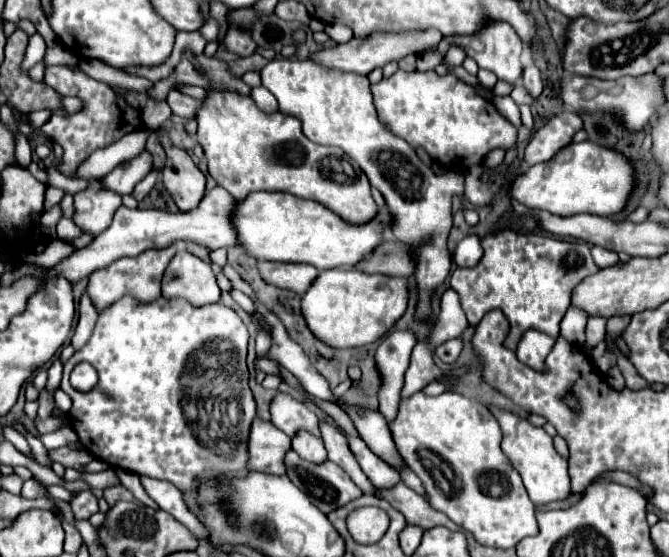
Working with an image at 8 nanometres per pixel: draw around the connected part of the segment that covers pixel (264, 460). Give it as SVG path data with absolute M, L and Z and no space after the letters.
M259 417L251 423L251 433L247 441L247 469L249 471L263 471L273 475L285 473L285 451L289 451L291 439L277 431L277 427L271 425L271 421L263 421Z

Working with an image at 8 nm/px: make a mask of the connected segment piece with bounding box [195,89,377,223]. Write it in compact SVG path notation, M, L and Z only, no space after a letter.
M207 89L207 97L199 105L195 113L197 121L197 143L203 147L205 157L209 159L209 175L215 183L227 189L237 201L243 201L251 191L283 191L295 197L313 199L325 203L337 215L345 215L349 223L365 223L365 219L373 219L377 215L377 205L371 197L371 185L345 151L339 147L325 147L309 141L303 131L301 123L295 117L287 117L283 113L263 113L251 97L245 97L235 91L211 91Z

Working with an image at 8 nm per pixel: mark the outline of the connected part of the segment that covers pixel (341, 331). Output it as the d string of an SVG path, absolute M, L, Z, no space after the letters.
M359 269L321 271L303 295L305 321L313 335L331 347L363 347L381 339L407 311L409 283L401 277L369 275Z

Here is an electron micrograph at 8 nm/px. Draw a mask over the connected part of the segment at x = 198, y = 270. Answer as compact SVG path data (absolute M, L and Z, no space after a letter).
M177 251L163 275L163 297L185 297L193 305L215 303L221 297L209 263L189 251Z

